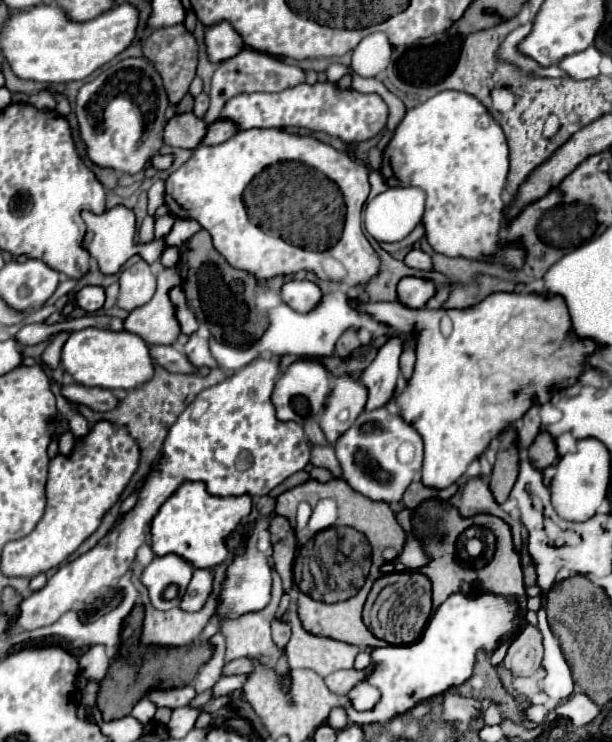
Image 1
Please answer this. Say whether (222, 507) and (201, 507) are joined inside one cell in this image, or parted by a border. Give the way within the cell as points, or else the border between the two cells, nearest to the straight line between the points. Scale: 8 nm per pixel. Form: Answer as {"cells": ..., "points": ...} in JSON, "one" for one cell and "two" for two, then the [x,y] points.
{"cells":"one","points":[[216,517],[207,522]]}

